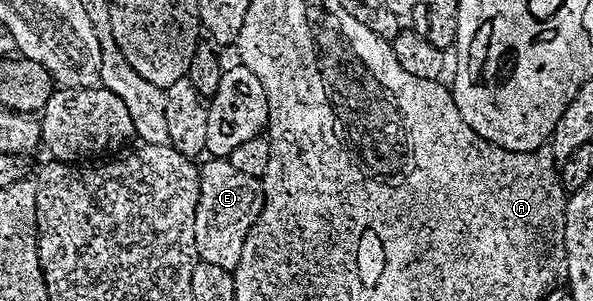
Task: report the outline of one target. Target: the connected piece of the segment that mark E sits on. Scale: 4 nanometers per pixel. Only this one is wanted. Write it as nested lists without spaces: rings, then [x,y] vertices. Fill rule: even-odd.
[[[209,158],[206,164],[200,165],[201,181],[199,182],[199,202],[195,210],[195,246],[200,259],[212,262],[215,266],[223,266],[230,270],[237,268],[243,254],[243,242],[249,237],[253,225],[261,217],[265,209],[265,190],[262,181],[251,174],[243,174],[235,170],[227,158]]]

